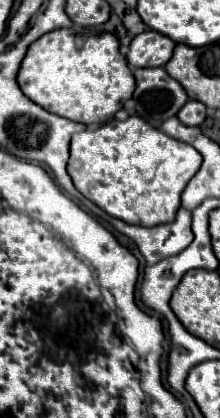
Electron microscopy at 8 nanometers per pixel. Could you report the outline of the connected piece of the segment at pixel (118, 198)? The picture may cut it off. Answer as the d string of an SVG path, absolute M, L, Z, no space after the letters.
M139 116L109 120L97 130L83 130L71 138L67 172L75 188L109 216L127 224L159 226L175 220L181 192L197 174L201 154L165 132L149 126Z

